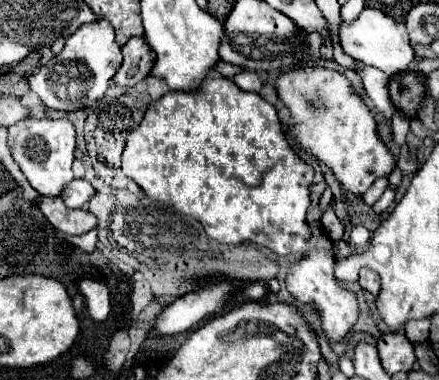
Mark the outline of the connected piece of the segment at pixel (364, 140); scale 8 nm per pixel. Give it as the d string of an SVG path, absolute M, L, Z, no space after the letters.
M293 67L275 79L279 103L289 111L287 129L305 153L325 163L347 193L361 197L375 179L389 177L395 159L379 139L377 121L351 81L327 67Z

